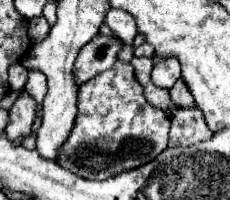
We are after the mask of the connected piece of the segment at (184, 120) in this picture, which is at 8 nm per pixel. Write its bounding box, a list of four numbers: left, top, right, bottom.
[170,108,212,148]

